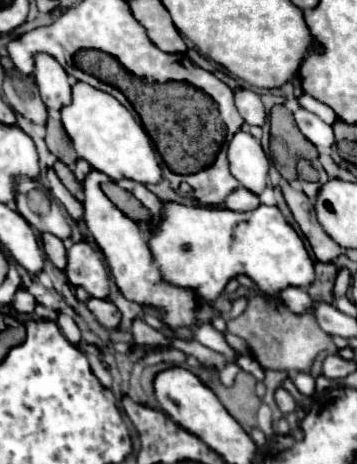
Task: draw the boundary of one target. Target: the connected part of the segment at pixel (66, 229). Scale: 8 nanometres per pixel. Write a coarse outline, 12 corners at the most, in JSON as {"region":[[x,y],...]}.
{"region":[[19,191],[17,209],[31,227],[71,239],[71,227],[55,201],[47,215],[37,215],[27,205],[27,193]]}

